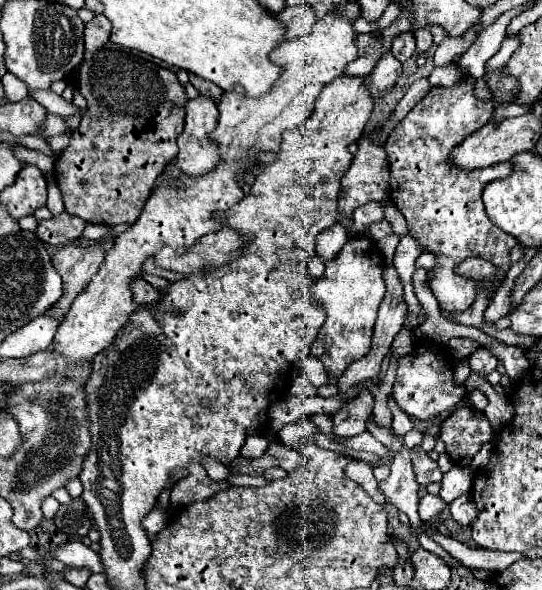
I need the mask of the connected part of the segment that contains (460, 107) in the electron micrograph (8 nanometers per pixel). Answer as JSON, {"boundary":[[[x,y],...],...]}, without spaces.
{"boundary":[[[465,76],[451,88],[431,88],[431,92],[415,104],[407,118],[397,124],[385,144],[391,168],[389,196],[407,218],[411,236],[421,242],[423,250],[437,254],[439,264],[431,270],[431,292],[439,300],[441,308],[449,312],[461,312],[469,308],[475,300],[477,290],[477,284],[473,280],[461,278],[453,272],[455,264],[471,256],[481,256],[485,260],[491,260],[499,268],[499,274],[503,278],[503,272],[507,272],[511,266],[511,260],[507,258],[509,250],[517,246],[517,240],[513,236],[509,236],[489,220],[481,200],[485,184],[509,176],[511,164],[501,162],[487,170],[457,172],[447,162],[449,148],[453,148],[453,144],[459,144],[467,134],[487,124],[491,112],[493,104],[477,100],[473,96],[473,78]]]}

